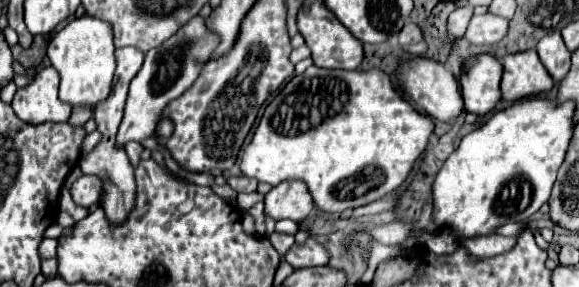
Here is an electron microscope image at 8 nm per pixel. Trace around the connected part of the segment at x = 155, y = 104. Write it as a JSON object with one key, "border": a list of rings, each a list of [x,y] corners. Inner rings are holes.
{"border":[[[201,16],[191,18],[175,36],[145,54],[145,62],[129,88],[125,116],[117,132],[117,148],[123,148],[131,140],[143,142],[153,136],[165,106],[197,80],[201,72],[197,70],[197,54],[209,54],[209,42],[205,42],[205,18]]]}

